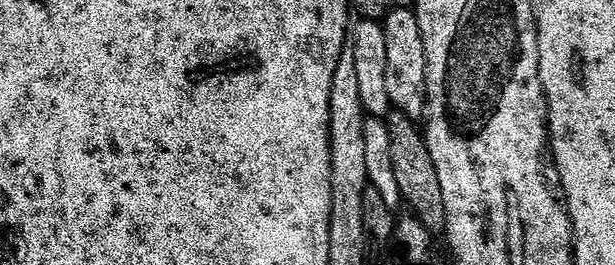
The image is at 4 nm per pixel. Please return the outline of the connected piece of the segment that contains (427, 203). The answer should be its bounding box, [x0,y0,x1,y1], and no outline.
[388,112,446,232]

